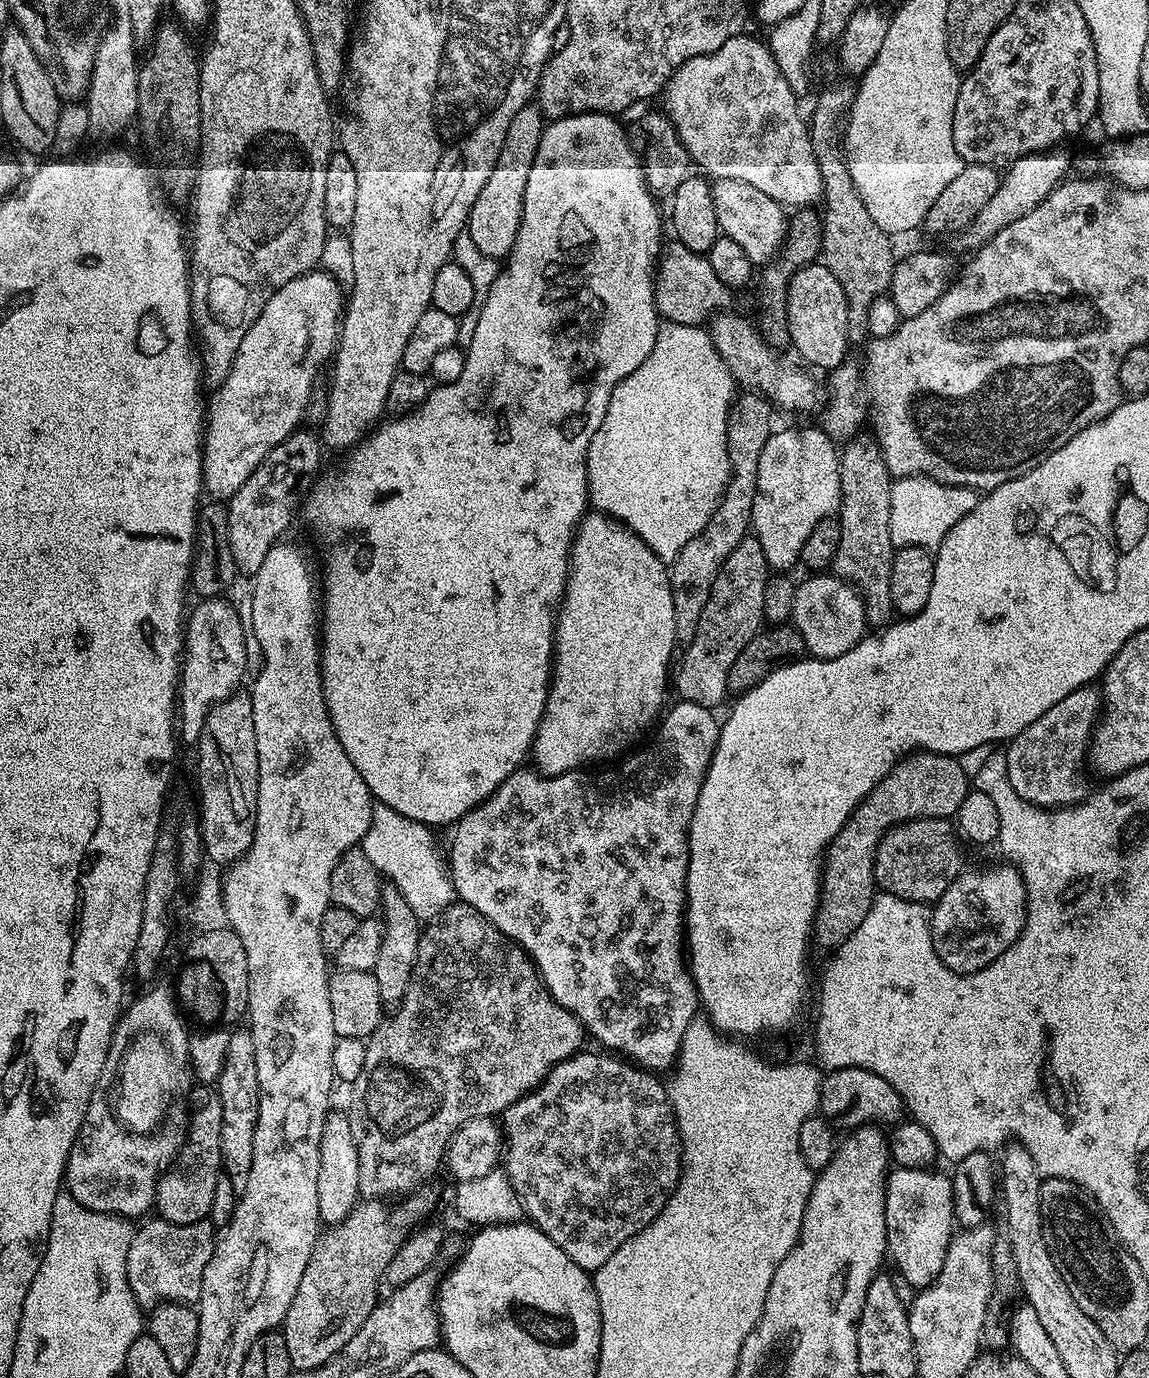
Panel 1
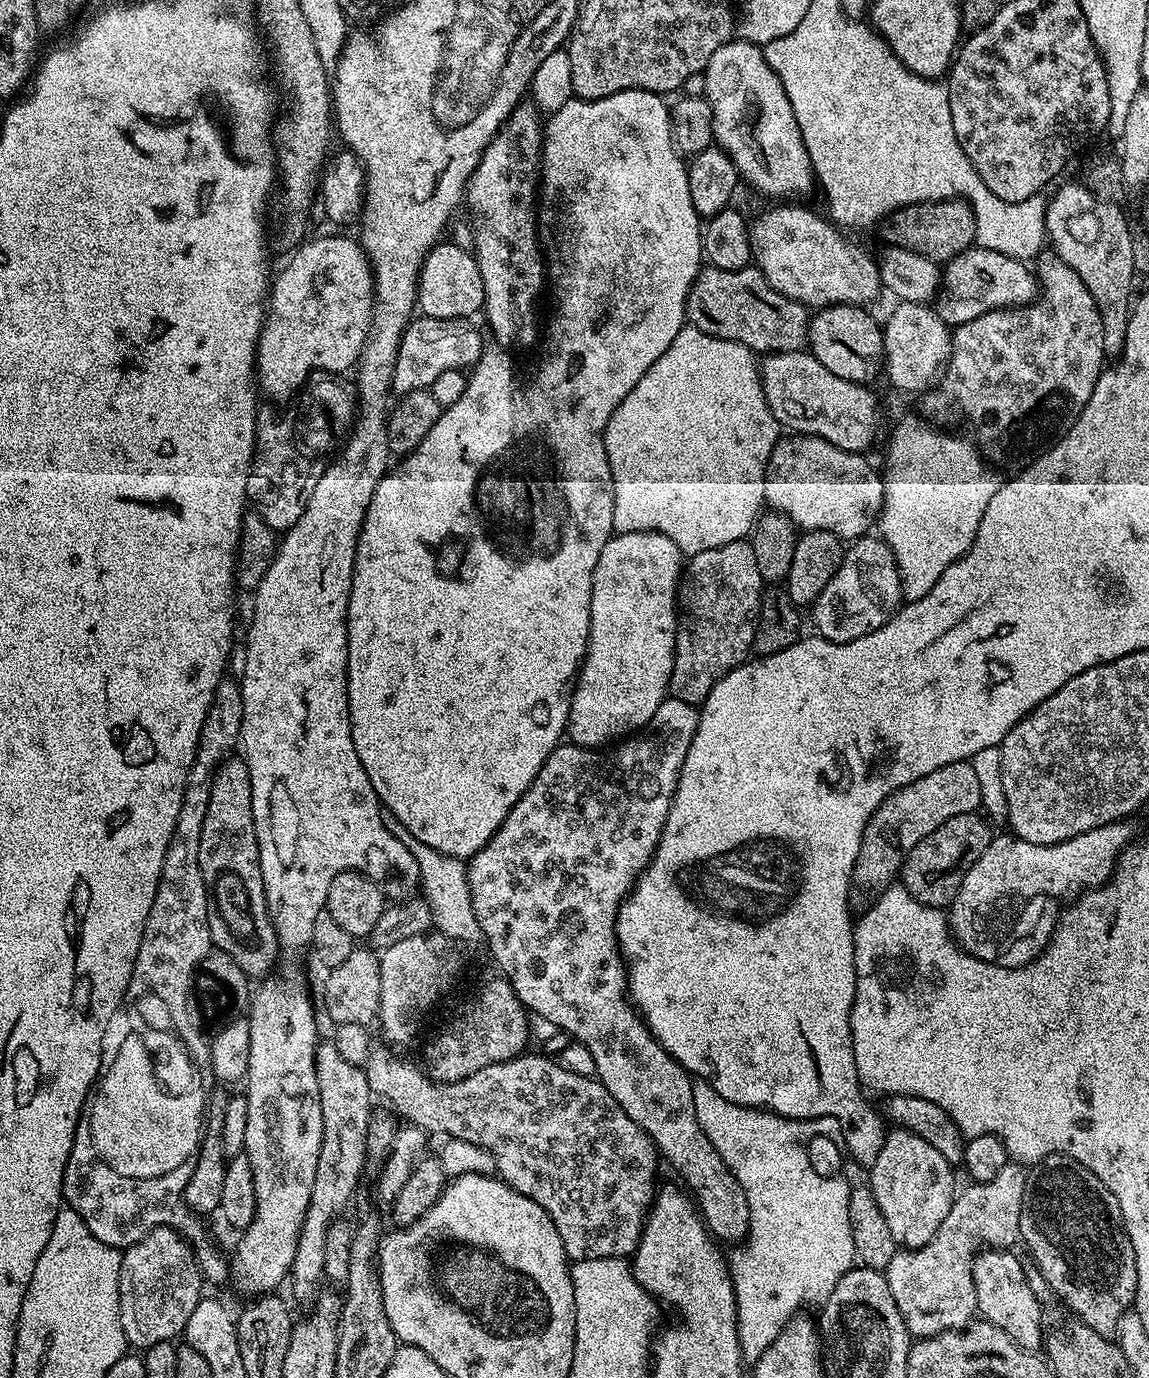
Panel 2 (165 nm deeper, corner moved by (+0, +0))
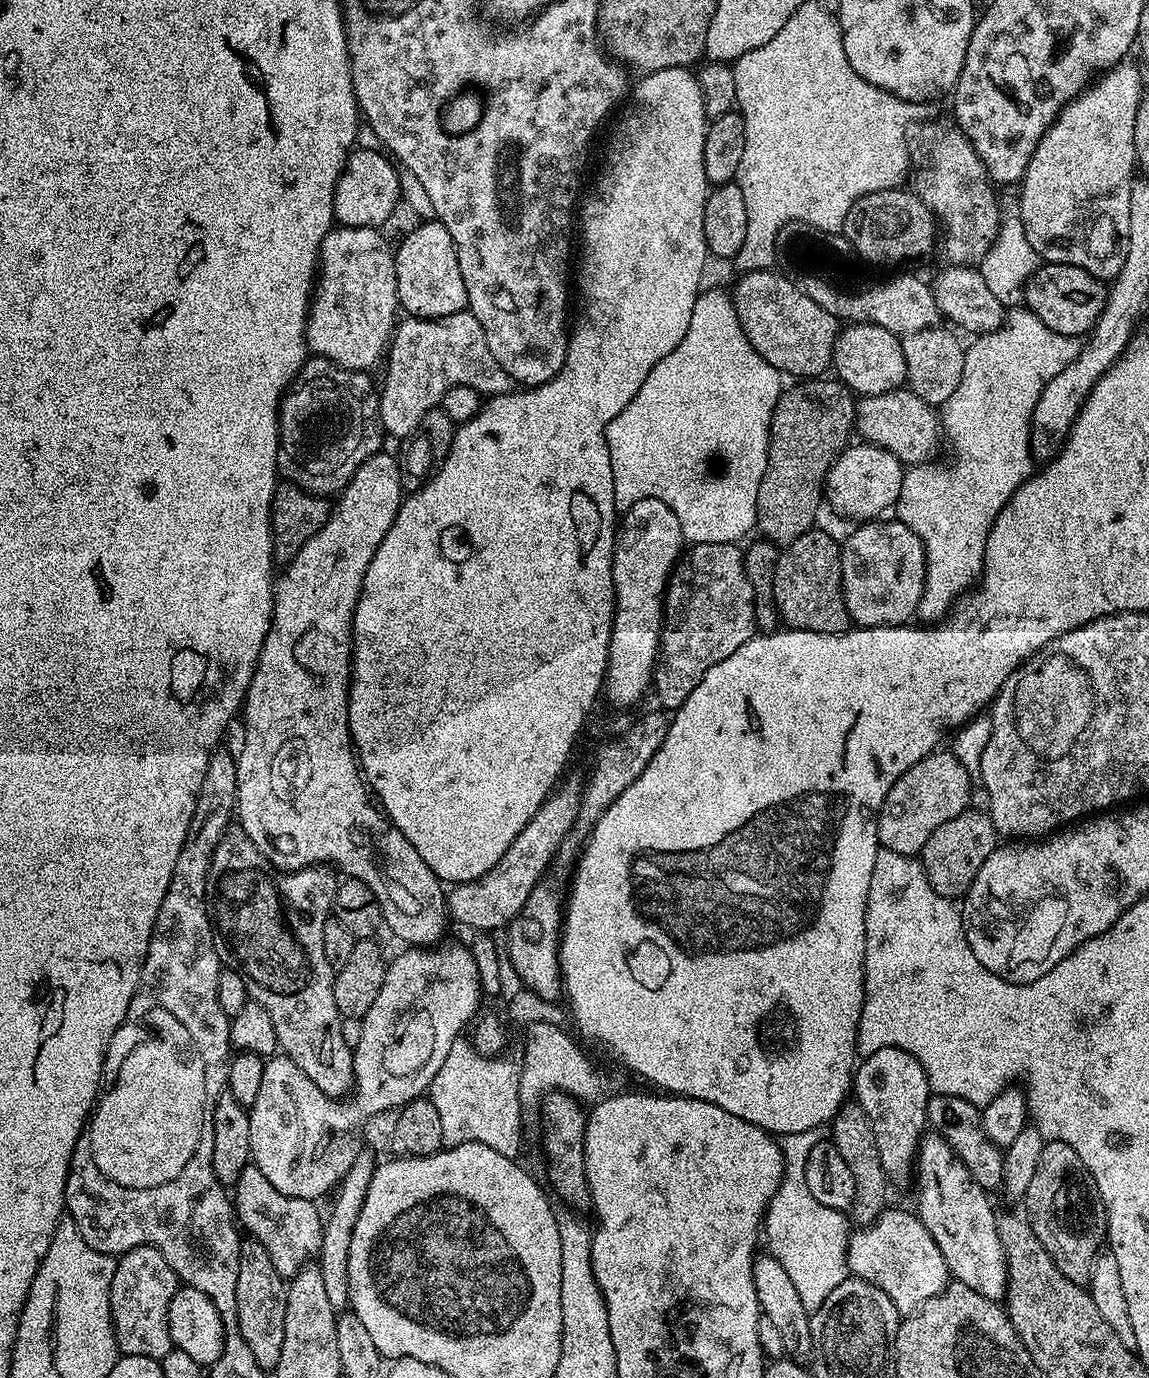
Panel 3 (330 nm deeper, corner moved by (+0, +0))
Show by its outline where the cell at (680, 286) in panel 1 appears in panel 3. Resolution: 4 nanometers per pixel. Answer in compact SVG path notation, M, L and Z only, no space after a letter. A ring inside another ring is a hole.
M765 270L762 272L745 272L739 277L736 289L731 289L730 295L734 304L734 310L738 314L738 322L754 350L770 362L785 377L792 378L820 378L825 375L824 371L829 371L832 363L832 351L836 345L838 335L838 321L814 298L810 298L799 286L795 279L779 276L776 270Z

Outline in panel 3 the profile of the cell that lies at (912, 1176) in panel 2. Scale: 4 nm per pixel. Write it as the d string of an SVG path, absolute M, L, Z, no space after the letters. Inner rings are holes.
M883 1047L869 1053L857 1065L853 1075L853 1093L870 1119L882 1166L889 1179L893 1183L909 1181L915 1169L916 1153L928 1126L928 1100L932 1095L923 1066L904 1050Z

